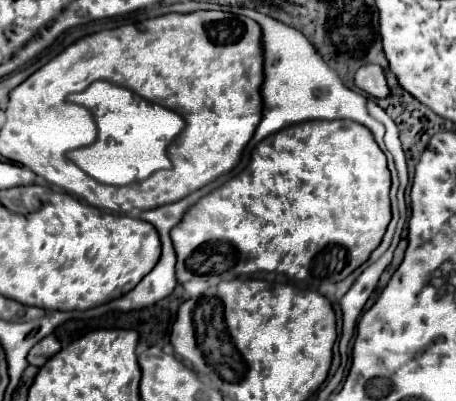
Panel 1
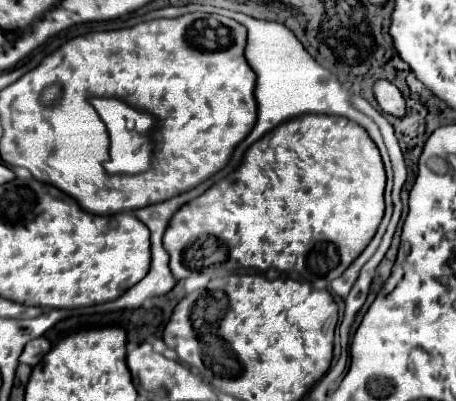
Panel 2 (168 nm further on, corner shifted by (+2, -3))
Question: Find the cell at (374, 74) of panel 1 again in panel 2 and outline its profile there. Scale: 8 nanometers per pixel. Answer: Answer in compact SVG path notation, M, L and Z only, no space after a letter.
M389 81L377 83L377 87L373 87L373 91L375 91L375 99L377 99L379 107L385 113L395 115L395 117L405 115L405 99L403 99L401 91L395 85L391 85Z

